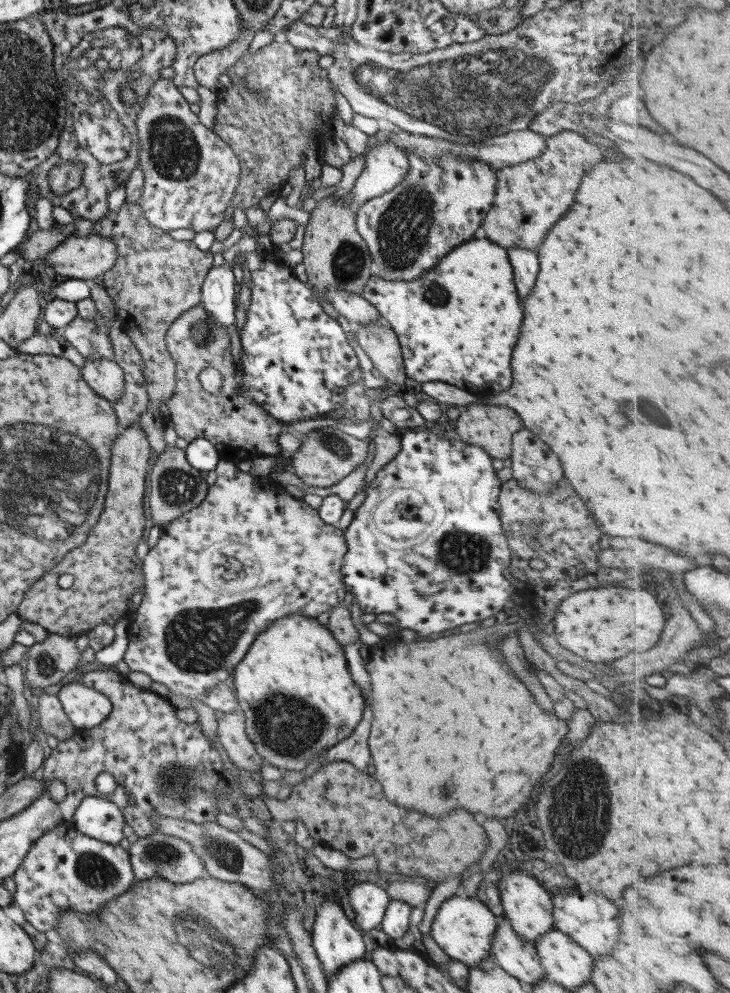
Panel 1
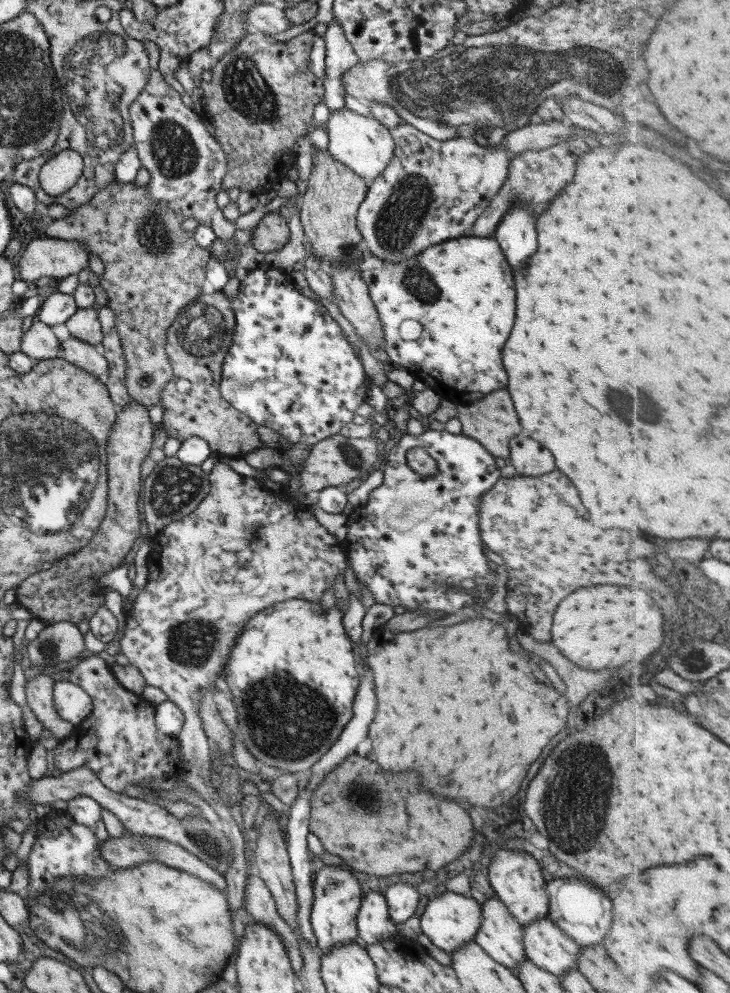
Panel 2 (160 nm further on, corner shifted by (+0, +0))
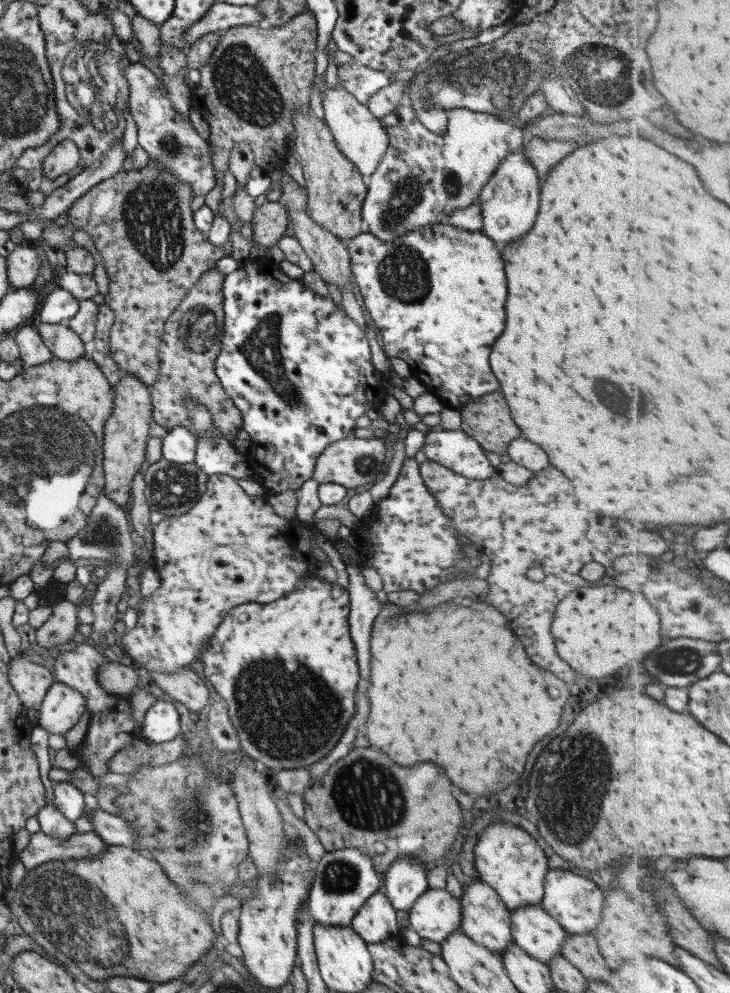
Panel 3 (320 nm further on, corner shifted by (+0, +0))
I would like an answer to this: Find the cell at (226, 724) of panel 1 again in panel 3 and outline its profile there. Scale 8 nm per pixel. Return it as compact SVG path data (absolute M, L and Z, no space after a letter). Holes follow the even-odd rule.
M183 667L173 674L149 671L149 676L155 686L167 696L180 702L190 712L197 714L207 704L211 691L205 688L205 682L189 667Z

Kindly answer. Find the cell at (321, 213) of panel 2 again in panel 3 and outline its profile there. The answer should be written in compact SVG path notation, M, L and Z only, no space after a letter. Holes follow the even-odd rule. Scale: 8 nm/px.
M309 113L292 114L291 120L295 127L294 150L299 156L298 161L305 181L304 189L307 196L305 212L319 226L343 242L347 242L363 231L360 211L366 191L365 179L353 163L335 146L323 119Z

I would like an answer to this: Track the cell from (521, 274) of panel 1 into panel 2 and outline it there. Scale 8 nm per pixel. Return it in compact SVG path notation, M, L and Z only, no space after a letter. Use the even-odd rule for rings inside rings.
M517 202L496 224L493 237L513 268L535 252L535 223L534 216Z

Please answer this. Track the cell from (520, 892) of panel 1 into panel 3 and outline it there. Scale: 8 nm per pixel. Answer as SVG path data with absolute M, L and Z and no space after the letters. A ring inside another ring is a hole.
M495 820L479 834L472 855L478 878L498 894L507 910L510 911L518 906L540 904L547 859L541 847L525 830L509 822Z

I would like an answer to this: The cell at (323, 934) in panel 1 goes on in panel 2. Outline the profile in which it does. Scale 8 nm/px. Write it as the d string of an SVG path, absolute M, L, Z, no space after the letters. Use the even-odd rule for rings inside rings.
M325 865L315 873L312 883L312 905L310 925L315 935L319 953L326 953L331 948L358 940L356 914L363 892L355 876L345 865Z

